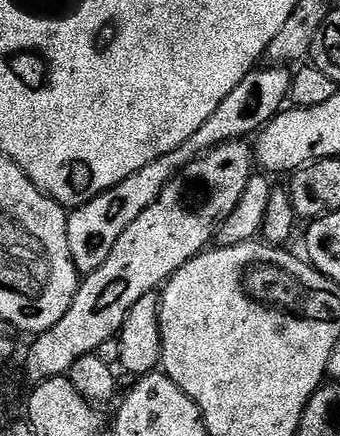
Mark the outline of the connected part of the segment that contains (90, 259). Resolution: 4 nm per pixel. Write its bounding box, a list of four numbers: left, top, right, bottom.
[68,66,292,277]

